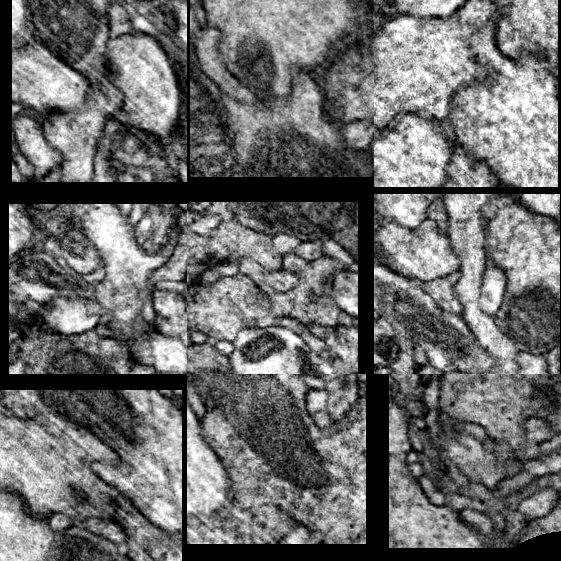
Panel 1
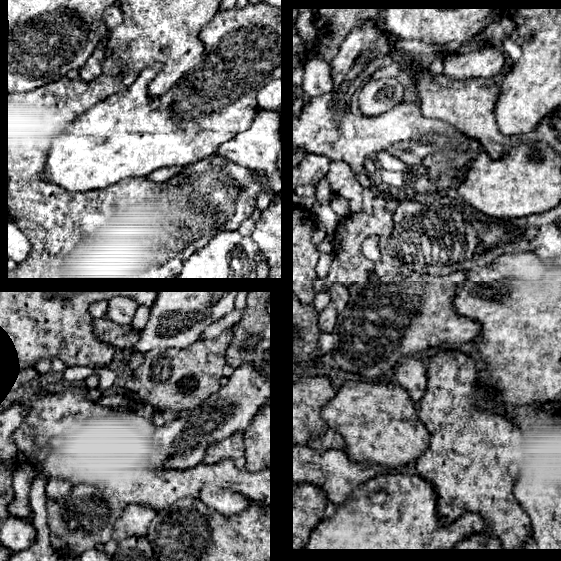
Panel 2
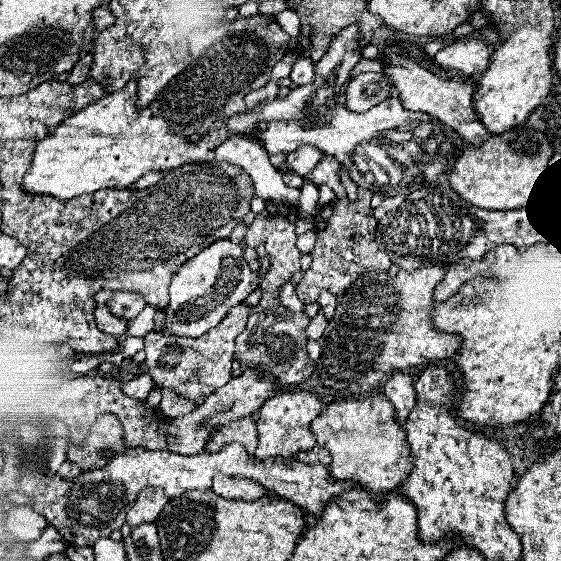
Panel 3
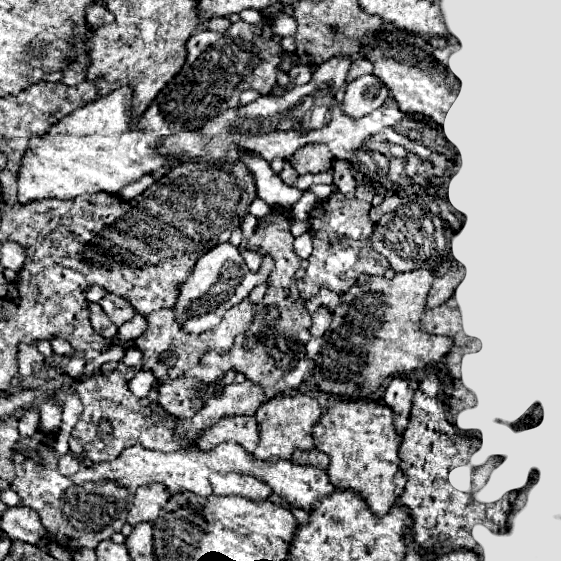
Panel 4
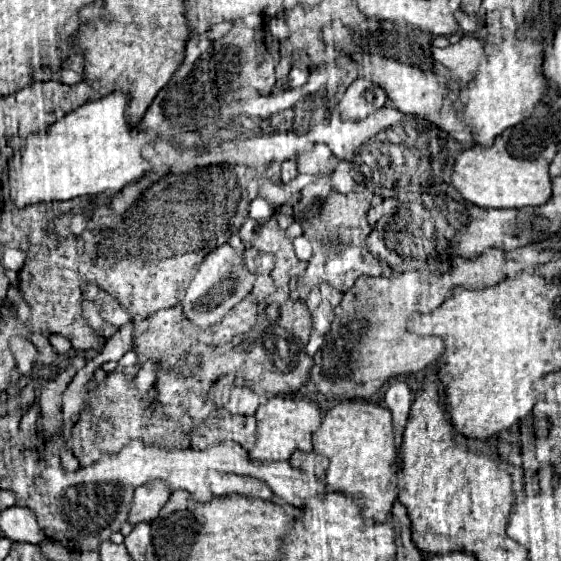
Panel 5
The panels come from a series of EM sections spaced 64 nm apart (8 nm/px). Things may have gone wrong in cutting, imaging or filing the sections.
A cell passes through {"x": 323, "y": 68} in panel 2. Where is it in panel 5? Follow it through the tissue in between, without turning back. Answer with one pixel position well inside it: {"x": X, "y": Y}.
{"x": 297, "y": 78}

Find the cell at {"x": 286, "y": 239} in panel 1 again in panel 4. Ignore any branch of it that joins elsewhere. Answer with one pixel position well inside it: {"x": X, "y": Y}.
{"x": 330, "y": 299}

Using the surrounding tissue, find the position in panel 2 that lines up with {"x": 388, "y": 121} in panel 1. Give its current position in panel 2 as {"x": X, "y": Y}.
{"x": 424, "y": 410}

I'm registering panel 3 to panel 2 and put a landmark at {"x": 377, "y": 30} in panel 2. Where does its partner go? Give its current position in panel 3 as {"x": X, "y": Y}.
{"x": 365, "y": 21}

